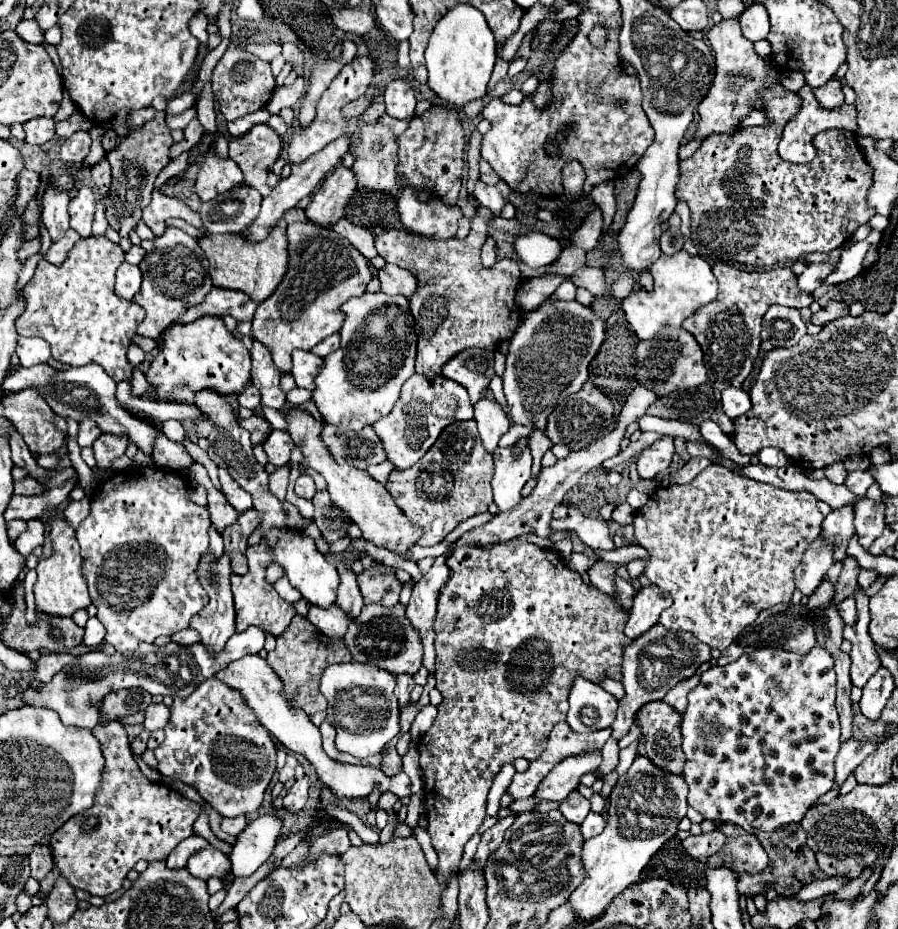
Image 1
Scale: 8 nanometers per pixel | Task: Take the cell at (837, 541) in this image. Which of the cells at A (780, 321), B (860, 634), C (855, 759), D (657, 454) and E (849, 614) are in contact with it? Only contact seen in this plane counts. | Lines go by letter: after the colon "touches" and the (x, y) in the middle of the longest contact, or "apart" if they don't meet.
A: apart
B: apart
C: apart
D: apart
E: apart

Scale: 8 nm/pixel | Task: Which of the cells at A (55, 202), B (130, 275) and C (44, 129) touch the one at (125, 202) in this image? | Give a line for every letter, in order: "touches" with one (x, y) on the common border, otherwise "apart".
A: apart
B: apart
C: apart

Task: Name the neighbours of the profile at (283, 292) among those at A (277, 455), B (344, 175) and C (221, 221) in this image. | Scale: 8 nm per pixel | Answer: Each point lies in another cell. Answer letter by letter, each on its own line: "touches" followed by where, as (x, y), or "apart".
A: apart
B: touches (318, 224)
C: apart

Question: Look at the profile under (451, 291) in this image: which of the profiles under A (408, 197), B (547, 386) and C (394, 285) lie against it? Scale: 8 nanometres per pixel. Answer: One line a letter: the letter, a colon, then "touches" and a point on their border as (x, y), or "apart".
A: touches (428, 238)
B: touches (516, 328)
C: touches (407, 270)

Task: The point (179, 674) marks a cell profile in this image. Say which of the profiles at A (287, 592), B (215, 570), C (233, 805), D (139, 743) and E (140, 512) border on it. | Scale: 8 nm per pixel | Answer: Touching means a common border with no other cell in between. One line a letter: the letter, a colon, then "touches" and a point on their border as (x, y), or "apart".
A: apart
B: touches (220, 650)
C: touches (194, 688)
D: apart
E: touches (135, 649)

